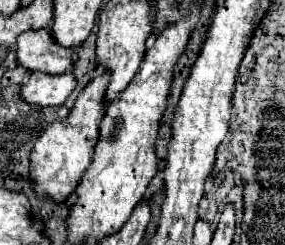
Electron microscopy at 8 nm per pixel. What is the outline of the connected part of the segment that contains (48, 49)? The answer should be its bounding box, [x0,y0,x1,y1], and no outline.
[17,28,73,74]

